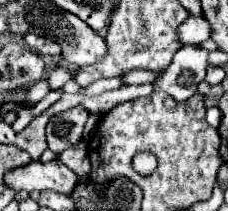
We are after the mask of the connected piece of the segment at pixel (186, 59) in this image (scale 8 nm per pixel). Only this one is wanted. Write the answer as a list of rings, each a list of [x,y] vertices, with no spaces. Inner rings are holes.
[[[183,45],[175,53],[173,63],[153,81],[155,89],[167,91],[175,101],[187,101],[197,93],[197,85],[205,79],[207,55],[209,53],[199,45]]]

